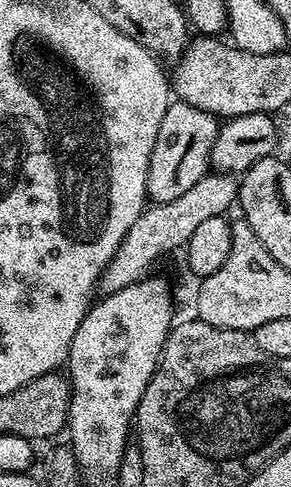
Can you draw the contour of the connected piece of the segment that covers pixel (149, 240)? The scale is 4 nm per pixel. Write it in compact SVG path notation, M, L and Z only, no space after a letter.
M219 171L209 172L186 195L174 199L170 203L149 204L139 219L126 231L118 251L110 259L110 263L101 271L98 289L101 294L117 293L122 287L130 287L135 281L142 281L149 276L156 257L162 257L174 249L183 250L187 246L190 235L206 219L223 217L238 201L238 181L233 174Z

